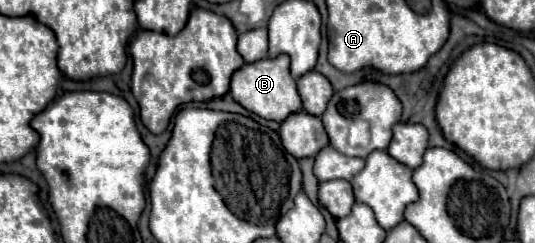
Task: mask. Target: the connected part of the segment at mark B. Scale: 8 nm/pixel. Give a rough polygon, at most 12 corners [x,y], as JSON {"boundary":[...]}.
{"boundary":[[289,56],[235,70],[243,108],[283,122],[301,110]]}

